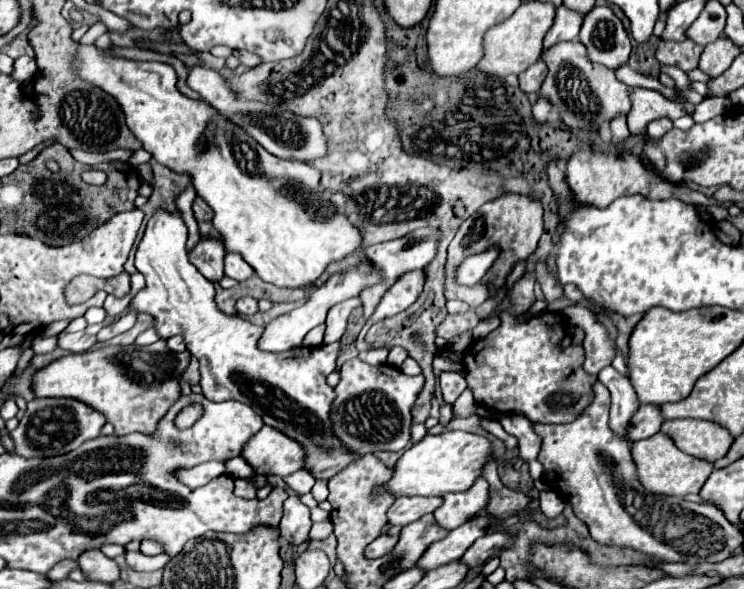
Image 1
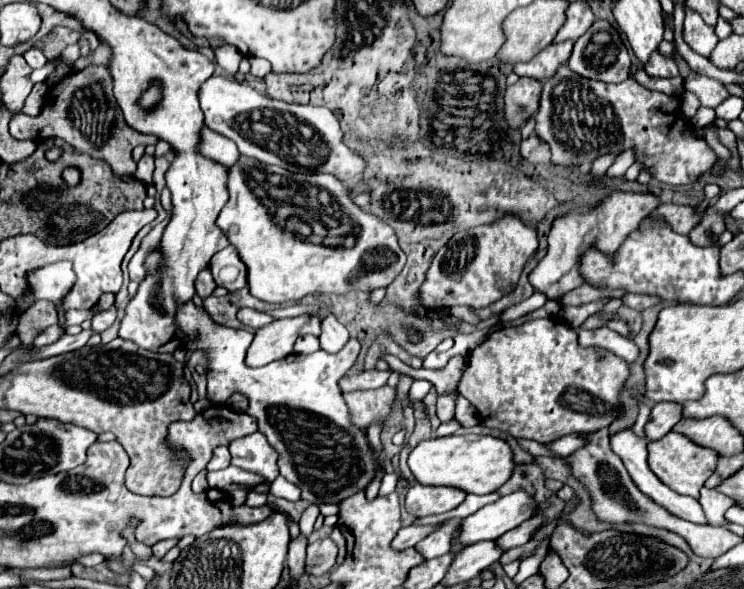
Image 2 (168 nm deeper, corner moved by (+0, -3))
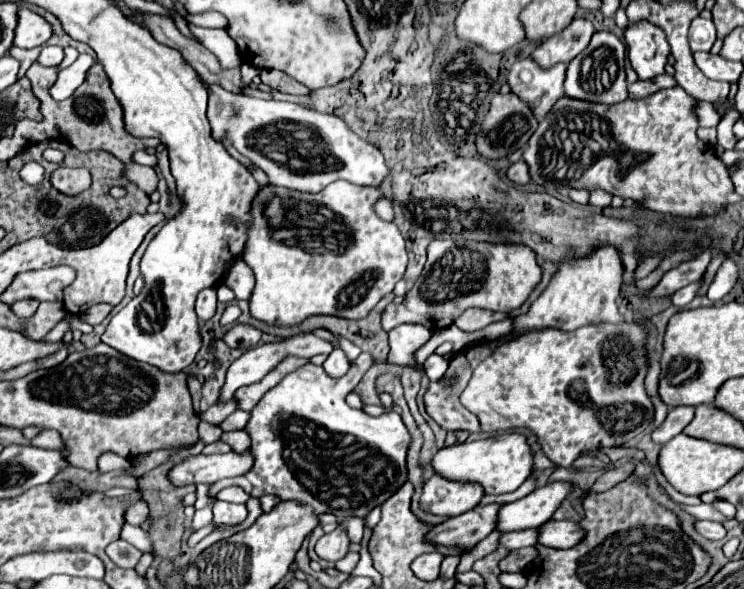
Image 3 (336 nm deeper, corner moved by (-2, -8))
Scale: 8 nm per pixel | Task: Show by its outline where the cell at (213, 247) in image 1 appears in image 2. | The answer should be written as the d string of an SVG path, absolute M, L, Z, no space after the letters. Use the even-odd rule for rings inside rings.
M210 269L202 271L202 273L198 275L198 279L196 279L196 293L198 293L202 299L206 299L206 297L212 295L214 289L216 289L216 283L214 283L214 279L212 279L212 275L210 275Z

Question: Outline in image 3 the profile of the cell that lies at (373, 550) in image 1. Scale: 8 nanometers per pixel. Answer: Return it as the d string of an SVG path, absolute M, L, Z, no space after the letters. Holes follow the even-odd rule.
M488 504L488 506L476 506L452 518L446 518L444 522L428 530L426 540L430 544L440 544L446 548L460 548L462 552L472 550L478 542L482 542L494 530L498 510L500 510L500 504Z

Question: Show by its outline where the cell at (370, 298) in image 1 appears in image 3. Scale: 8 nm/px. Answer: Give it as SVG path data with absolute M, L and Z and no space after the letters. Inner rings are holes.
M336 180L332 184L328 184L322 192L318 194L310 194L310 192L292 192L290 188L280 188L280 186L274 186L274 184L266 184L258 190L258 196L254 196L252 200L252 208L250 208L250 226L248 226L248 240L246 240L246 246L244 246L244 254L242 254L242 260L254 270L256 274L256 288L252 292L252 298L250 298L250 314L258 320L264 320L264 322L270 322L270 324L282 324L282 326L290 326L290 324L296 324L300 320L304 320L306 316L312 316L312 314L334 314L334 316L342 316L342 318L352 318L352 320L358 320L358 318L364 318L376 304L382 296L390 294L394 290L394 284L404 276L404 270L406 270L406 262L408 262L408 256L406 256L406 246L404 246L404 238L400 236L400 230L396 228L394 222L386 222L382 218L376 216L376 212L372 210L372 204L380 198L380 190L378 188L368 188L368 186L354 186L350 182L344 182L344 180ZM294 244L324 244L318 252L308 252L300 246L294 246Z

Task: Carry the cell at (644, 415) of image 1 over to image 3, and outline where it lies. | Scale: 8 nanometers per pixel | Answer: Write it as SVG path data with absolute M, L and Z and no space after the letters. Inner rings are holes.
M677 406L672 408L666 416L666 420L652 432L652 440L656 444L666 444L668 440L672 440L676 434L680 434L690 420L694 418L695 408L691 406Z

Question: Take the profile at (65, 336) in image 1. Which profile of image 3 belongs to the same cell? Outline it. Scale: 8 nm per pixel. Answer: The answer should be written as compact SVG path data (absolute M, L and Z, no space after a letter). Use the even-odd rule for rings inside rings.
M20 300L20 302L12 304L12 312L14 312L18 318L28 320L28 318L32 318L32 316L34 316L34 312L36 312L38 304L40 304L40 302L34 302L34 300Z

